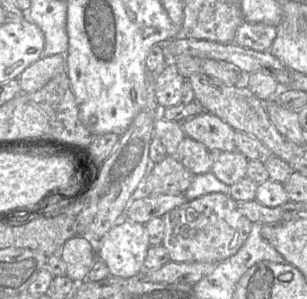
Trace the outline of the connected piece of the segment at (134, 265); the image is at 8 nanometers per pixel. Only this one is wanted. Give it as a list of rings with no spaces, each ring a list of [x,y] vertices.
[[[123,217],[95,243],[95,255],[104,260],[110,276],[127,279],[143,274],[150,246],[145,225]]]

